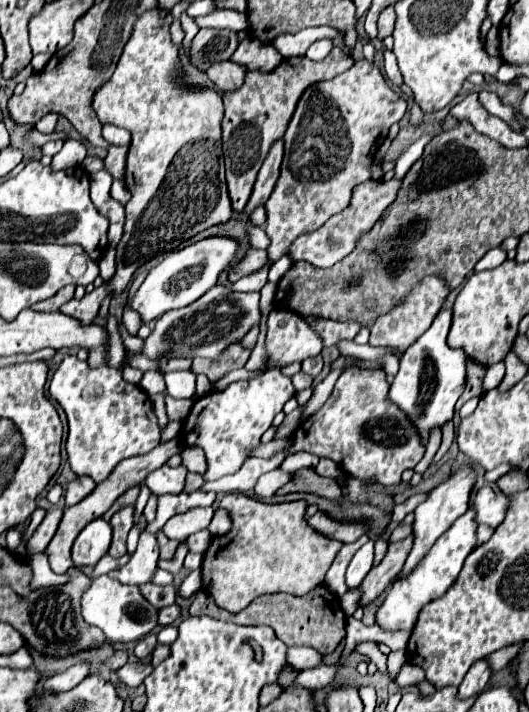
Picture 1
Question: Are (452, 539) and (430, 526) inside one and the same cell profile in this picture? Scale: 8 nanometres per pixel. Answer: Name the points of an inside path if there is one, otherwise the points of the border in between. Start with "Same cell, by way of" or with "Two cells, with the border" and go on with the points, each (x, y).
Two cells, with the border (406, 575), (413, 572), (421, 563), (422, 557), (429, 553), (429, 550), (441, 537), (441, 534), (449, 530), (455, 523), (455, 520), (470, 509)

